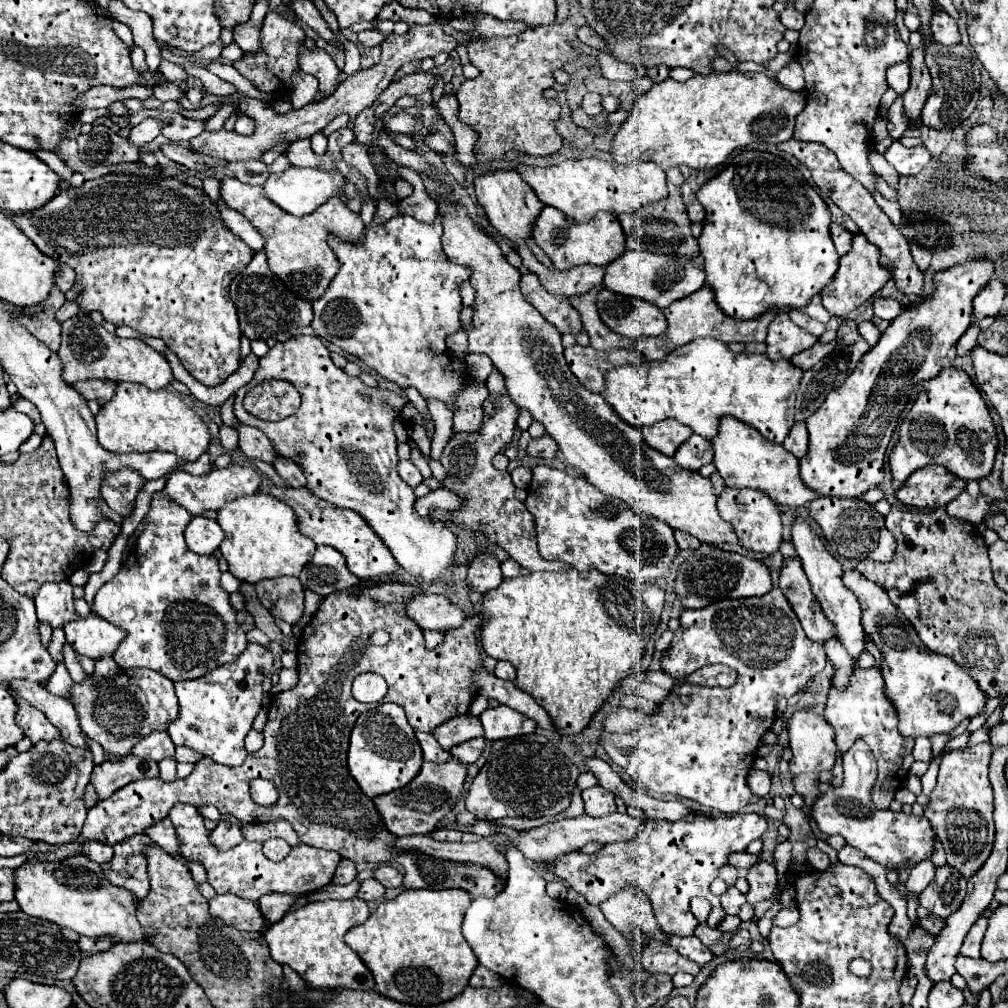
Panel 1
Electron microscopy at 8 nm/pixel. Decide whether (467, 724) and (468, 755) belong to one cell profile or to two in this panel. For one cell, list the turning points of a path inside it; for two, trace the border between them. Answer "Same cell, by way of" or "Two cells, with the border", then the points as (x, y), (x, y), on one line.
Two cells, with the border (449, 752), (452, 750), (452, 747), (460, 746), (460, 743), (465, 743), (468, 742), (470, 739), (480, 738), (484, 736)

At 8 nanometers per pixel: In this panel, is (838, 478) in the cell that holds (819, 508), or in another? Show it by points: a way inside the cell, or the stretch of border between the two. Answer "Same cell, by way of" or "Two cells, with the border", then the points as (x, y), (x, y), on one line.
Two cells, with the border (821, 496), (846, 499), (861, 498)

